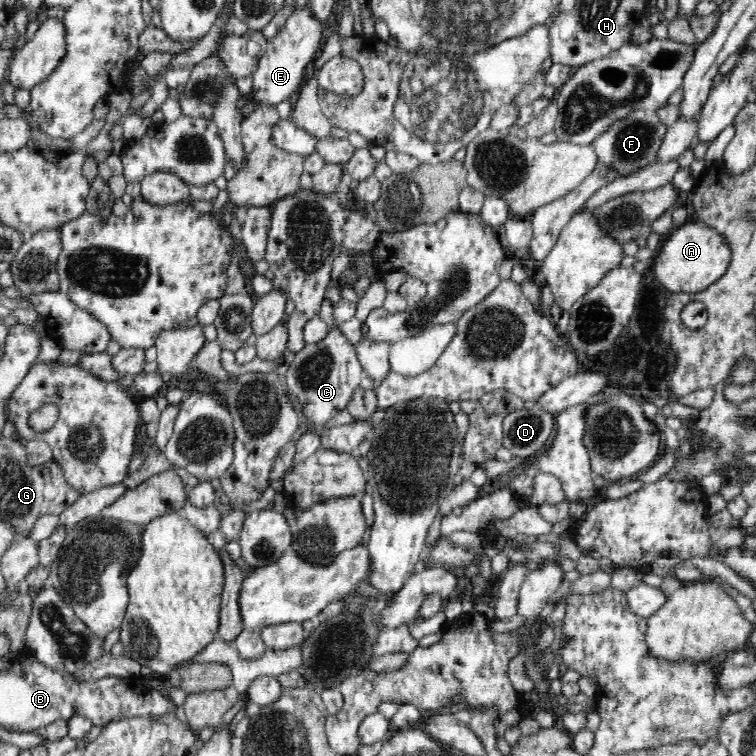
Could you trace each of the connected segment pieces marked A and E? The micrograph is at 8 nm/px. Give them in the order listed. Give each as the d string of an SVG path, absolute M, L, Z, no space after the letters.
M702 221L685 223L663 239L655 255L654 278L672 293L697 293L714 284L730 264L730 247Z
M307 1L304 6L292 7L290 16L284 26L270 39L267 52L260 58L253 72L253 89L249 94L251 100L263 104L278 105L281 101L294 98L303 85L304 68L314 60L314 54L322 44L322 30L327 23L322 22L309 9Z

